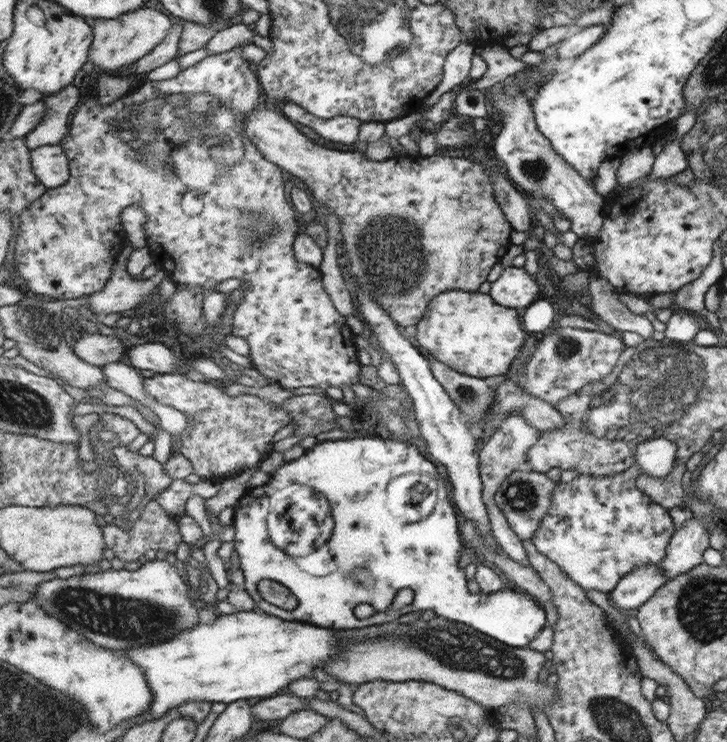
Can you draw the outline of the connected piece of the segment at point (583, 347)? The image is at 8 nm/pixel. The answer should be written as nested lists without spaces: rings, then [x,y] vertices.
[[[551,326],[549,334],[545,334],[535,346],[521,370],[521,383],[524,392],[544,400],[554,406],[570,394],[579,392],[591,382],[598,382],[608,376],[617,356],[621,354],[623,344],[619,337],[602,333],[600,330],[583,330],[582,328],[563,328]]]

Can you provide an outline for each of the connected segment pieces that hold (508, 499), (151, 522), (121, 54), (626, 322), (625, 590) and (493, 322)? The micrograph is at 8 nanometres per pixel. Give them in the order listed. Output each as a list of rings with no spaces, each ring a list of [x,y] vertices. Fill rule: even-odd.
[[[515,470],[500,484],[500,488],[493,496],[494,504],[507,521],[509,528],[523,542],[531,538],[540,525],[541,519],[546,515],[549,503],[551,503],[551,493],[556,483],[541,472],[531,470],[526,473]]]
[[[157,500],[151,501],[142,514],[140,522],[132,524],[130,529],[121,528],[116,525],[107,525],[103,527],[104,539],[107,547],[115,552],[120,561],[135,562],[149,550],[163,550],[166,553],[175,551],[176,546],[181,542],[181,535],[177,532],[177,524],[171,522],[169,514],[157,505]]]
[[[152,5],[141,7],[133,12],[127,12],[115,20],[97,20],[93,24],[94,41],[90,51],[91,64],[89,69],[104,72],[105,70],[121,70],[123,66],[136,63],[149,53],[155,53],[155,48],[165,36],[171,26],[171,20],[163,16]]]
[[[601,276],[589,277],[588,280],[587,291],[591,297],[589,308],[596,316],[617,333],[635,332],[643,339],[650,338],[654,331],[651,323],[643,315],[631,313],[620,302],[618,295],[613,292],[614,287],[607,280],[603,280]]]
[[[644,565],[632,568],[609,593],[615,606],[631,610],[643,604],[665,581],[657,565]]]
[[[453,290],[435,296],[433,304],[429,304],[429,316],[425,320],[422,316],[413,335],[435,360],[478,379],[505,374],[523,344],[523,330],[515,310],[501,308],[488,294],[476,291]]]

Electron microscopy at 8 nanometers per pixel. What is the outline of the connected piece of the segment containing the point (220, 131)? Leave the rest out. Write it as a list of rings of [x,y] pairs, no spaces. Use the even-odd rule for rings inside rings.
[[[233,47],[231,50],[219,54],[207,55],[193,66],[180,69],[180,71],[177,72],[176,76],[173,76],[173,78],[161,81],[145,82],[141,84],[138,88],[131,89],[131,91],[128,91],[125,95],[119,97],[111,104],[101,107],[101,105],[99,105],[99,100],[97,99],[95,94],[88,96],[89,98],[85,98],[85,101],[78,105],[79,109],[76,111],[76,113],[71,119],[71,127],[69,134],[67,134],[66,137],[60,143],[60,145],[65,149],[65,152],[70,158],[70,167],[72,168],[70,181],[67,184],[58,186],[57,188],[47,188],[43,196],[40,196],[39,199],[31,203],[24,210],[23,214],[20,216],[21,224],[19,226],[19,234],[17,235],[17,242],[15,246],[14,263],[16,264],[16,269],[19,272],[20,279],[25,281],[25,284],[27,284],[28,288],[31,291],[35,292],[37,296],[48,296],[49,298],[53,298],[53,300],[63,301],[81,298],[82,296],[91,296],[97,292],[101,293],[101,291],[103,291],[103,289],[107,287],[109,280],[113,278],[113,268],[116,267],[115,262],[117,262],[117,258],[119,258],[119,253],[123,252],[125,242],[127,242],[127,239],[129,239],[129,237],[127,237],[127,231],[125,231],[125,228],[123,228],[123,221],[121,221],[121,213],[123,212],[123,210],[129,208],[130,206],[140,206],[141,208],[144,208],[146,210],[147,215],[149,215],[149,221],[147,221],[147,235],[148,239],[150,240],[149,248],[150,255],[152,256],[153,261],[155,262],[158,269],[163,269],[166,272],[169,280],[173,284],[175,284],[175,287],[181,285],[180,290],[175,290],[169,300],[166,301],[166,305],[163,307],[162,312],[159,312],[160,318],[163,318],[163,320],[167,320],[167,322],[177,324],[177,328],[179,328],[183,334],[186,334],[189,337],[197,336],[197,334],[201,333],[201,324],[199,324],[199,314],[201,314],[201,296],[203,296],[203,290],[208,290],[210,292],[215,291],[215,288],[217,288],[217,284],[219,284],[219,282],[223,282],[223,280],[228,279],[237,279],[241,281],[241,284],[243,284],[243,288],[241,288],[241,290],[243,290],[243,294],[241,294],[241,299],[238,300],[238,302],[232,307],[232,309],[230,309],[232,313],[230,317],[232,326],[231,335],[242,338],[248,344],[249,355],[247,355],[247,357],[245,358],[247,358],[247,362],[251,364],[251,368],[263,374],[263,376],[265,376],[265,378],[268,378],[271,383],[276,383],[279,387],[285,389],[321,392],[322,390],[324,391],[326,388],[331,388],[331,386],[339,388],[341,384],[346,384],[358,390],[359,383],[357,387],[353,385],[353,382],[358,382],[357,372],[359,372],[359,364],[357,364],[357,358],[355,358],[355,346],[353,346],[353,344],[355,344],[355,340],[353,340],[353,332],[351,331],[351,328],[349,328],[349,326],[345,324],[344,316],[341,316],[333,308],[333,305],[331,305],[331,301],[329,301],[327,294],[325,294],[323,286],[323,277],[321,276],[320,271],[316,268],[313,268],[313,266],[297,262],[292,253],[292,243],[295,239],[297,239],[297,233],[301,232],[301,216],[303,216],[302,212],[297,212],[297,209],[293,208],[293,203],[287,202],[287,200],[285,200],[285,188],[283,187],[283,179],[281,179],[281,169],[276,164],[273,164],[272,161],[267,160],[265,156],[263,156],[261,152],[257,150],[256,146],[254,145],[254,142],[252,140],[249,140],[248,136],[245,136],[244,124],[245,119],[248,118],[246,112],[252,112],[252,110],[262,108],[265,104],[265,100],[269,100],[269,96],[265,94],[264,88],[261,88],[261,83],[258,79],[256,70],[257,67],[255,66],[254,62],[250,61],[249,58],[245,58],[244,48]]]

